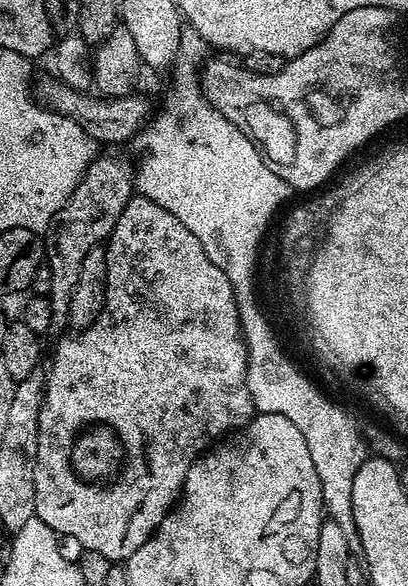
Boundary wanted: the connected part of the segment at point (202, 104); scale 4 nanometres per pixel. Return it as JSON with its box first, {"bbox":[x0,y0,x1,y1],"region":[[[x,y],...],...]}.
{"bbox":[134,60,368,555],"region":[[[182,60],[177,62],[176,68],[179,71],[176,75],[178,86],[171,91],[166,97],[166,102],[162,105],[162,110],[153,114],[152,120],[142,126],[142,130],[138,133],[136,144],[142,149],[147,149],[148,152],[143,155],[142,162],[139,160],[136,165],[134,174],[134,184],[137,192],[148,198],[150,201],[160,203],[160,207],[164,207],[164,211],[172,211],[172,215],[176,215],[176,219],[180,219],[180,223],[184,223],[184,227],[188,227],[188,231],[192,231],[192,235],[196,235],[196,239],[200,239],[200,247],[204,247],[204,251],[208,255],[208,259],[212,259],[212,263],[216,263],[216,267],[220,267],[220,271],[224,271],[228,275],[228,283],[232,283],[232,291],[234,298],[238,304],[238,314],[240,315],[240,327],[242,328],[242,339],[246,343],[246,382],[248,383],[248,391],[252,395],[252,403],[258,413],[271,413],[272,415],[284,415],[284,419],[290,420],[293,425],[300,431],[300,435],[304,435],[304,443],[308,443],[308,451],[312,454],[312,463],[316,466],[316,475],[320,478],[320,491],[322,492],[322,508],[325,516],[329,520],[340,523],[340,528],[344,531],[344,539],[348,539],[348,551],[351,555],[361,554],[362,544],[360,543],[360,535],[356,531],[356,525],[352,519],[352,479],[356,477],[356,471],[360,471],[362,464],[366,462],[368,456],[368,448],[363,430],[360,425],[353,421],[340,406],[334,401],[329,401],[296,366],[293,365],[291,358],[287,356],[285,348],[280,344],[278,346],[278,337],[275,326],[272,324],[271,318],[264,312],[263,306],[258,306],[258,297],[254,294],[254,264],[258,261],[258,244],[262,241],[262,236],[266,233],[266,228],[270,225],[270,220],[274,217],[274,212],[281,207],[286,201],[286,196],[292,193],[290,184],[284,179],[280,179],[280,175],[276,175],[276,171],[272,171],[272,167],[266,165],[266,160],[259,153],[253,141],[249,141],[244,135],[244,131],[240,131],[232,123],[228,123],[228,119],[224,119],[224,115],[220,115],[220,111],[213,109],[205,97],[202,96],[202,90],[199,88],[199,76],[197,72],[191,70],[190,64]]]}

